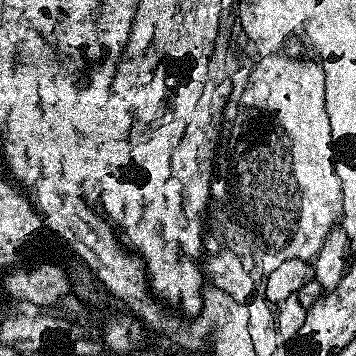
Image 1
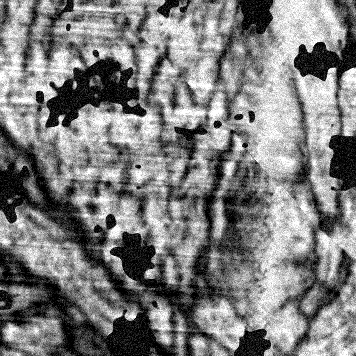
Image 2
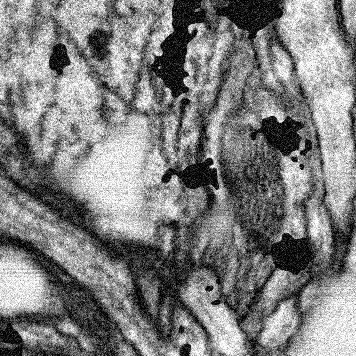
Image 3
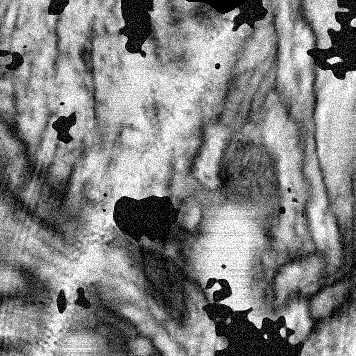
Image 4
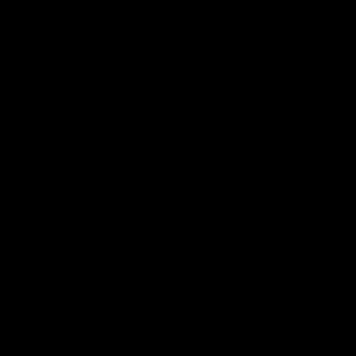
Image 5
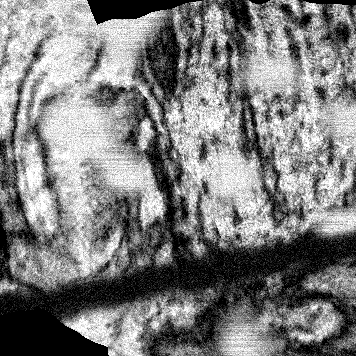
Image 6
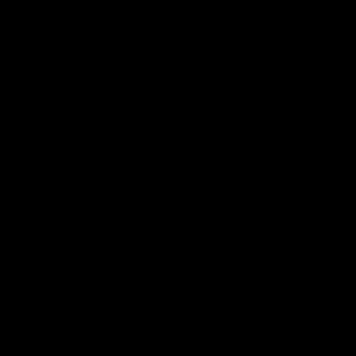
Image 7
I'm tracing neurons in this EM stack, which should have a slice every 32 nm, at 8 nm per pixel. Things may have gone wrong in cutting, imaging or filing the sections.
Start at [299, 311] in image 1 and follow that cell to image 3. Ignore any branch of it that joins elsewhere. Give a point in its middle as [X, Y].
[283, 324]

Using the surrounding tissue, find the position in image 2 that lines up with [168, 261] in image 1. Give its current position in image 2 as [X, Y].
[166, 312]

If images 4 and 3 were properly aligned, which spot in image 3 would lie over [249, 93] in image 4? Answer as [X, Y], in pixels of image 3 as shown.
[238, 84]

